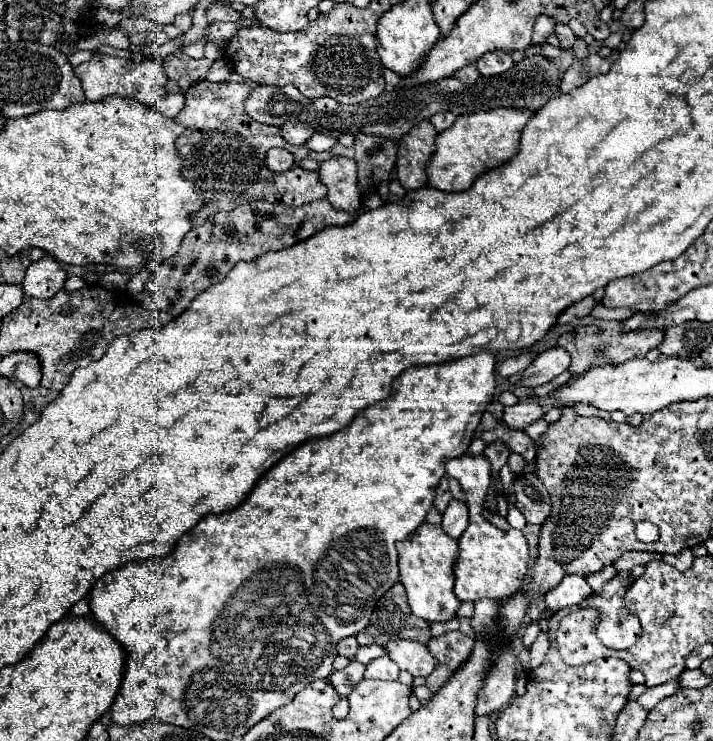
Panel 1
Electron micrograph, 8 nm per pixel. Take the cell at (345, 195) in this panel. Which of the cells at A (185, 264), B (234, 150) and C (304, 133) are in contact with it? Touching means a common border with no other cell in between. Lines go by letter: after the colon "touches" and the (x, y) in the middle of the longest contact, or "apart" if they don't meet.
A: touches (338, 208)
B: touches (322, 182)
C: apart

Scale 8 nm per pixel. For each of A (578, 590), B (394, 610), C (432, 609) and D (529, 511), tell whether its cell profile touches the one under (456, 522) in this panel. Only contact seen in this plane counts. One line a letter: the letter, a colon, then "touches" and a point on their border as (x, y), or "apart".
A: apart
B: apart
C: touches (447, 533)
D: apart

